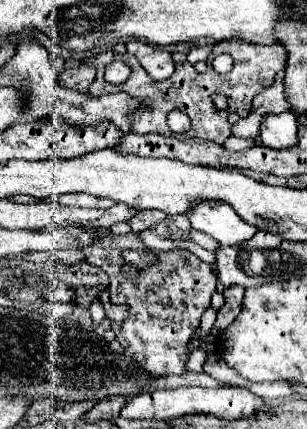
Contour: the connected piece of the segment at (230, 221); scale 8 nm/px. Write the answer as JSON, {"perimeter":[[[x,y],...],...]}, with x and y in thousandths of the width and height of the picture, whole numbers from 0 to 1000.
{"perimeter":[[[635,469],[609,492],[609,510],[622,529],[687,548],[726,571],[779,571],[831,543],[831,529],[779,510],[759,483],[726,469]]]}

